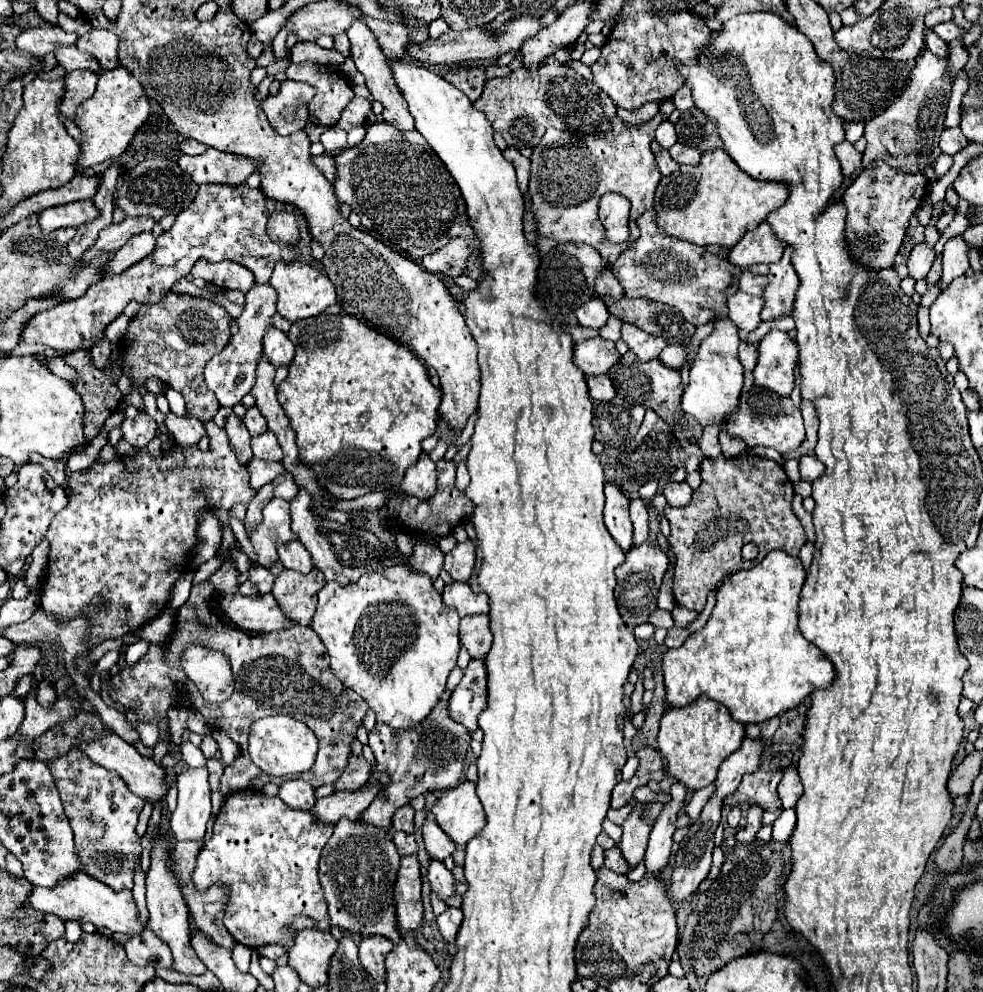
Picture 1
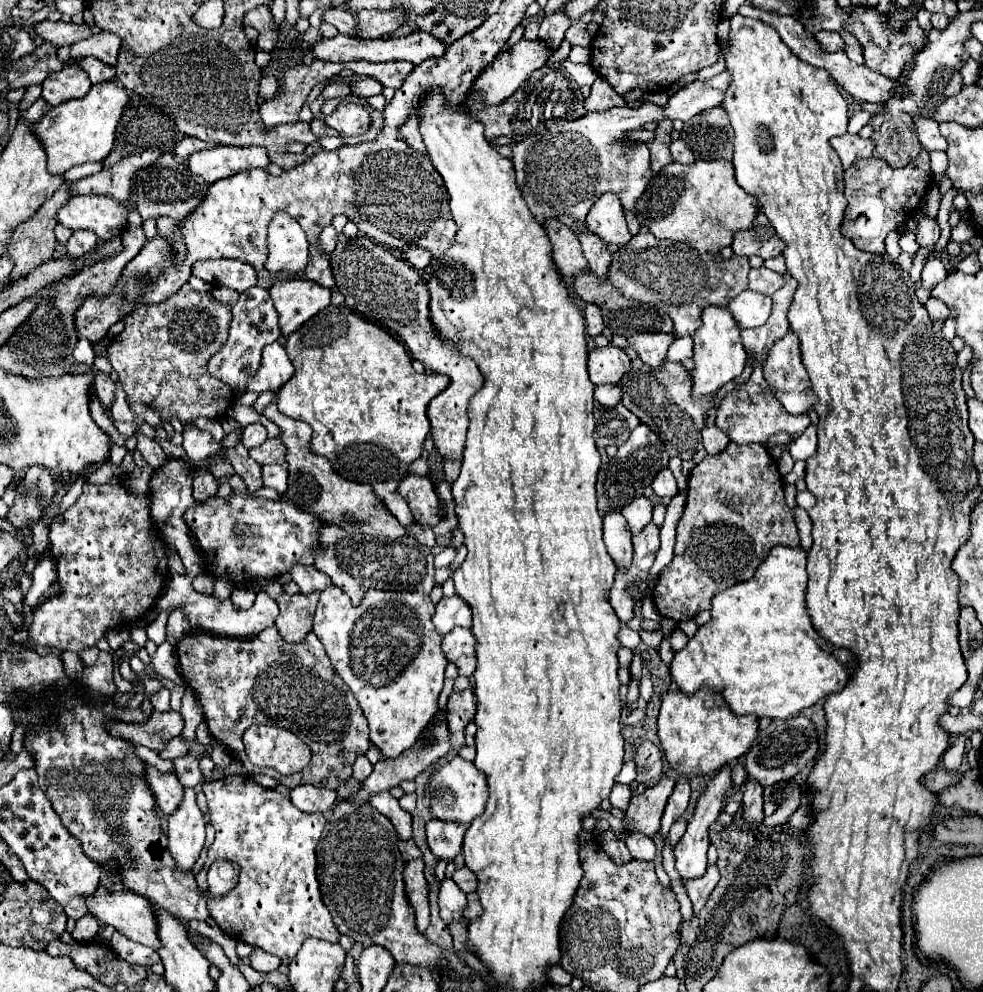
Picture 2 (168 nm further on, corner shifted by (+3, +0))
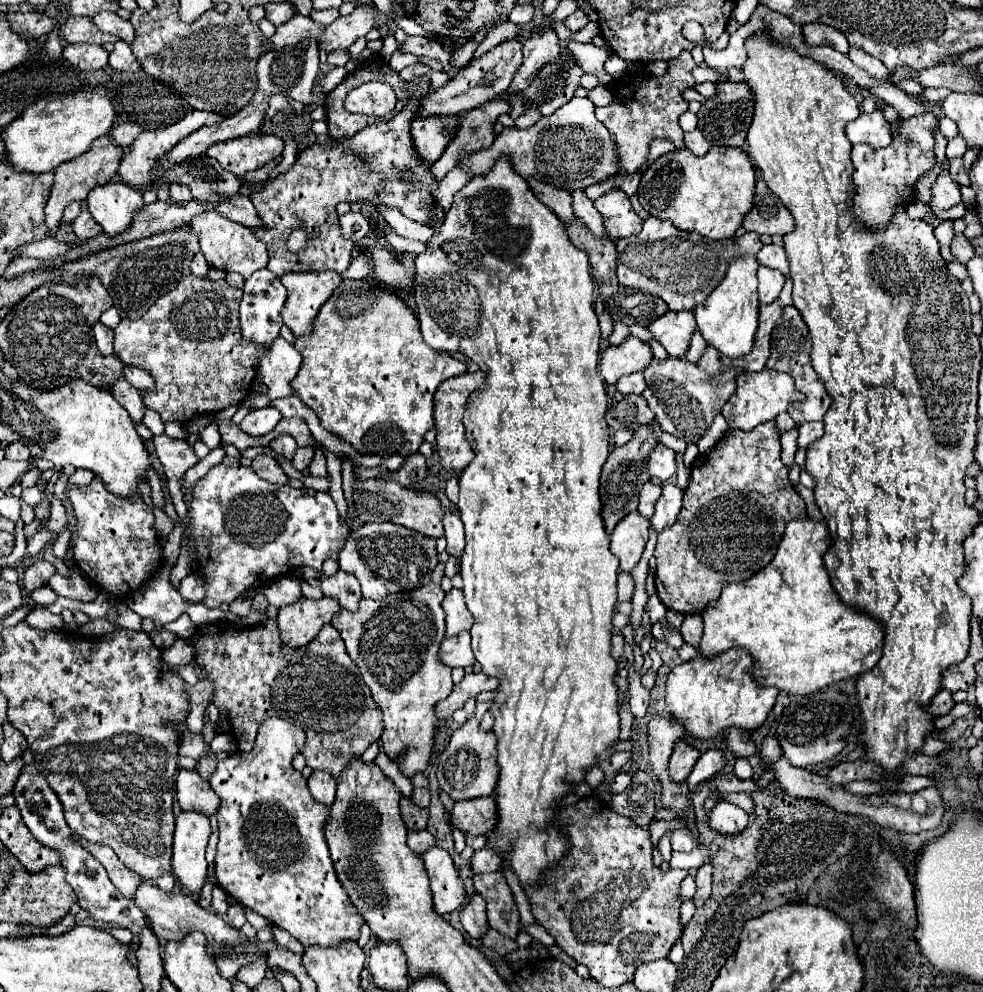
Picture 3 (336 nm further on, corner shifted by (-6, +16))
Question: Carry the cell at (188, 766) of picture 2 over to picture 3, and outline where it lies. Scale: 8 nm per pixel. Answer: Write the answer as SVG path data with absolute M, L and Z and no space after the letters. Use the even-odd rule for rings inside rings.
M202 758L202 760L198 762L196 772L198 772L204 780L208 780L208 778L212 776L212 772L214 772L214 766L216 766L216 760L214 760L214 758Z

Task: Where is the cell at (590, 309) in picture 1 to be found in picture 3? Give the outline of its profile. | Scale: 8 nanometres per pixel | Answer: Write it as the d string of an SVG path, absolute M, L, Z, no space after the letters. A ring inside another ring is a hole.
M596 298L596 302L594 302L594 312L596 312L598 320L600 320L602 338L608 338L608 336L612 334L612 326L614 326L614 322L612 322L610 314L604 310L604 306L602 306L602 300L600 300L600 298Z

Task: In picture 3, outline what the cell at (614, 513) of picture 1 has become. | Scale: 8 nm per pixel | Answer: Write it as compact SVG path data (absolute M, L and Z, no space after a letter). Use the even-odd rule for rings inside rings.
M638 512L628 514L612 532L612 542L610 542L610 552L620 560L620 570L630 572L648 542L648 528L650 520L642 518Z

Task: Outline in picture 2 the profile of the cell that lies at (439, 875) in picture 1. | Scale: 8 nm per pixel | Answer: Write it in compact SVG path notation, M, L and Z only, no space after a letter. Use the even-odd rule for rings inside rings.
M445 878L439 888L439 908L445 924L451 924L453 920L461 918L465 904L467 904L465 894L457 888L457 884L453 884L451 878Z

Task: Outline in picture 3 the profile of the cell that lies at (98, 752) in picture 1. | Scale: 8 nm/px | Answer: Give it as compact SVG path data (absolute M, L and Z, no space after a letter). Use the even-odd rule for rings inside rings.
M180 770L178 782L176 782L176 798L182 810L194 810L204 812L206 816L212 816L220 808L220 798L214 794L210 784L200 778L198 772Z

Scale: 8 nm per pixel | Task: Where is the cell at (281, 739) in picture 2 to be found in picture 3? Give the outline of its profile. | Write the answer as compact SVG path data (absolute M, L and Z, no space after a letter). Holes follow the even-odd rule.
M268 718L260 724L260 730L258 730L258 738L254 742L254 748L250 752L234 752L230 754L228 758L220 760L216 764L216 770L210 778L210 788L220 796L222 800L222 806L218 810L218 834L220 834L220 840L218 840L218 852L216 852L216 880L218 884L234 898L238 898L242 902L242 906L248 906L252 910L256 910L258 914L262 914L270 924L290 932L296 940L300 940L304 946L338 946L342 944L344 940L358 940L360 938L360 926L364 924L364 918L358 914L358 908L354 908L354 904L348 900L348 892L344 892L342 884L338 882L336 878L336 872L334 872L334 864L332 864L332 858L330 858L330 852L328 852L328 846L326 846L326 838L324 838L324 826L326 826L326 820L328 820L328 814L330 814L330 808L324 806L324 804L318 804L312 794L308 792L308 786L306 786L306 778L296 772L292 768L292 758L294 754L298 754L304 746L306 738L304 738L304 732L282 720L282 718Z

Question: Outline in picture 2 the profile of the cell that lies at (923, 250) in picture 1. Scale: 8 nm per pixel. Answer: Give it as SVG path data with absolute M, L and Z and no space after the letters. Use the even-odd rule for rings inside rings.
M923 216L923 220L917 226L917 244L921 248L931 248L931 246L937 244L939 234L941 234L941 230L939 230L937 220L933 220L929 216Z

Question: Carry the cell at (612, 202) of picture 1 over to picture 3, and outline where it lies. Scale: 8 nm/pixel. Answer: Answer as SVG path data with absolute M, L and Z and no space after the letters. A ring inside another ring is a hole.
M610 190L598 200L594 200L596 210L604 218L604 226L610 240L620 240L632 234L638 234L642 228L642 220L632 210L628 196L622 190Z

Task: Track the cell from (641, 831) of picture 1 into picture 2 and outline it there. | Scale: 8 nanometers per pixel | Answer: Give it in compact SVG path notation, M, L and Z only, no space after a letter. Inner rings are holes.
M663 778L657 786L647 788L643 794L633 796L629 808L625 812L625 820L629 826L629 834L645 834L653 838L659 832L663 808L673 792L675 780Z

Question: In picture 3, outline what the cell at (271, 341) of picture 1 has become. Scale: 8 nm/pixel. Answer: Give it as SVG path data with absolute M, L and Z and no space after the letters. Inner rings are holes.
M276 338L270 346L266 356L260 360L258 376L262 378L264 386L268 388L268 398L284 398L290 396L294 390L290 386L292 378L298 374L298 368L302 364L300 352L288 344L284 338Z

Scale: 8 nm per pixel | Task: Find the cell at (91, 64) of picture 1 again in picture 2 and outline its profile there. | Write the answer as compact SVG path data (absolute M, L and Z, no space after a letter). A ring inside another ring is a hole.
M81 58L81 60L79 60L79 66L87 72L87 76L89 76L89 80L91 80L93 84L105 82L105 80L113 80L113 78L115 78L115 68L103 64L101 60Z

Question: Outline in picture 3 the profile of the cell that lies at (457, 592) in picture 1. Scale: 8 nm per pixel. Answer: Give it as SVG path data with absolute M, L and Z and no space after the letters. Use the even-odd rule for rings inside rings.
M452 588L446 594L446 598L442 602L442 608L446 612L446 636L456 636L458 632L464 632L464 630L472 628L474 618L466 608L462 590Z

